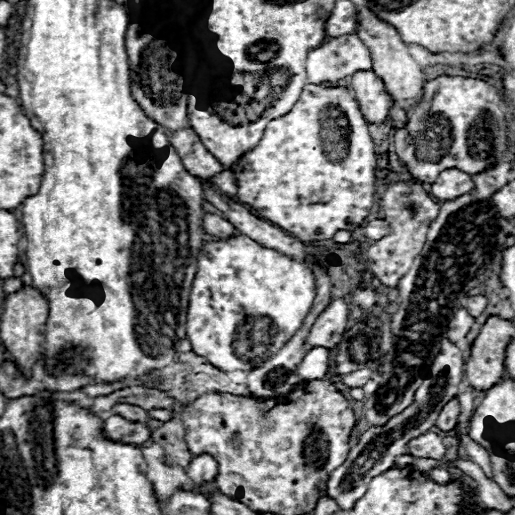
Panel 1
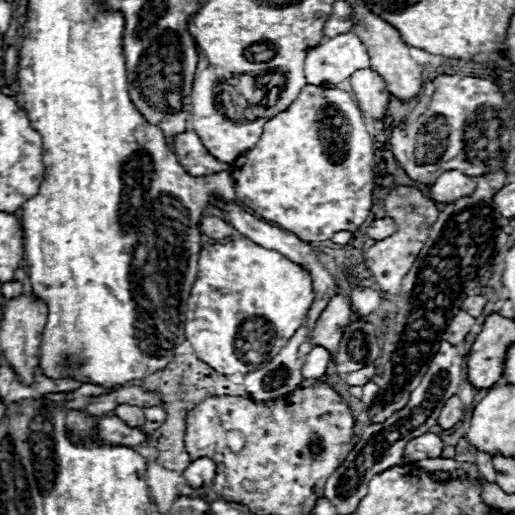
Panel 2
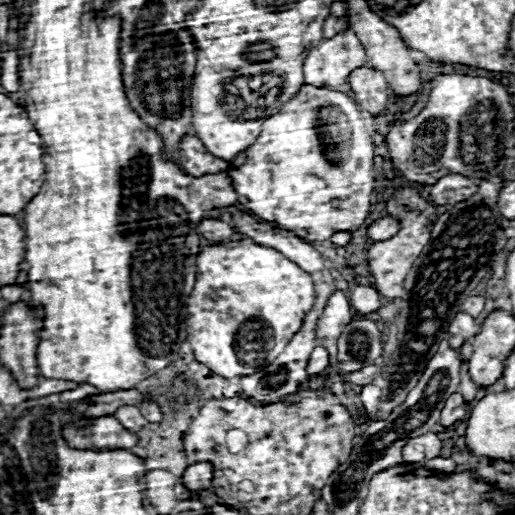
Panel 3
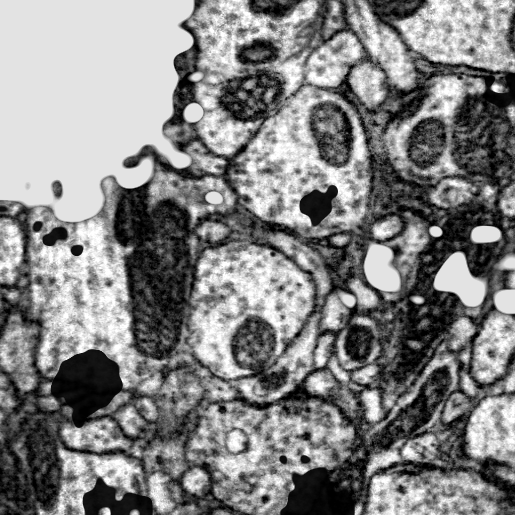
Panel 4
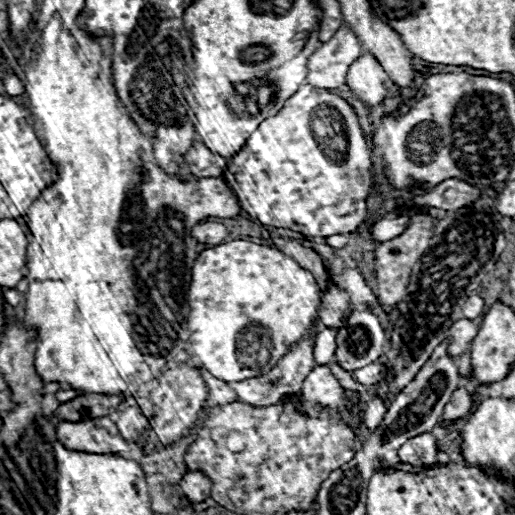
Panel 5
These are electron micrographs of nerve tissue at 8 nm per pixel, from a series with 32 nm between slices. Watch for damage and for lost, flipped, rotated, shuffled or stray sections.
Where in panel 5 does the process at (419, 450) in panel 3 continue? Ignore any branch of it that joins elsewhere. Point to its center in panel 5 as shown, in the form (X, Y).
(419, 451)

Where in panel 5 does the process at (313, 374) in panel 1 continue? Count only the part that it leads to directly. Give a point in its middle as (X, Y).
(325, 347)

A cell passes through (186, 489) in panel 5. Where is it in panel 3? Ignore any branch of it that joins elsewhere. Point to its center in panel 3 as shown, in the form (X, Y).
(199, 477)

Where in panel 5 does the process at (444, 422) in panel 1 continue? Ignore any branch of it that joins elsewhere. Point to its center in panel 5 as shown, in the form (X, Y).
(459, 404)

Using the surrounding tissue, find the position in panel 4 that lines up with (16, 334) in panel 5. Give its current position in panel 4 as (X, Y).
(16, 334)

